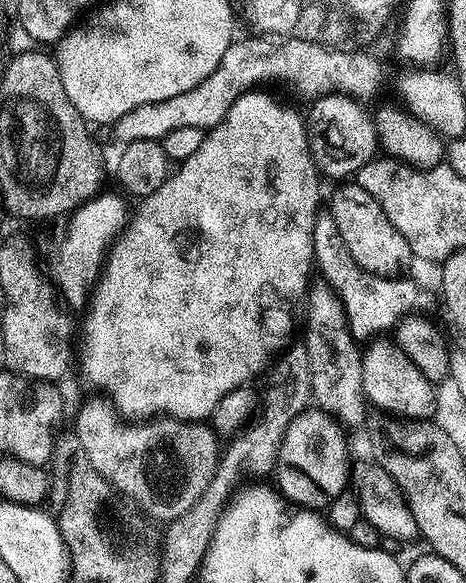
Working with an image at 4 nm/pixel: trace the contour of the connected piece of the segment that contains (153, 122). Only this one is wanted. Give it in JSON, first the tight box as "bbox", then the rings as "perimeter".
{"bbox":[113,35,383,146],"perimeter":[[[254,35],[244,41],[232,40],[231,45],[221,55],[221,63],[197,87],[173,99],[157,103],[145,103],[117,119],[113,123],[115,137],[120,146],[134,141],[162,142],[169,131],[177,127],[197,127],[210,131],[219,125],[233,103],[243,93],[250,93],[256,87],[263,87],[266,81],[284,81],[292,85],[303,97],[327,99],[332,95],[348,93],[351,97],[371,97],[383,81],[383,69],[370,57],[367,51],[330,49],[328,45],[318,45],[312,41],[302,41],[296,37],[275,40],[267,35]]]}

